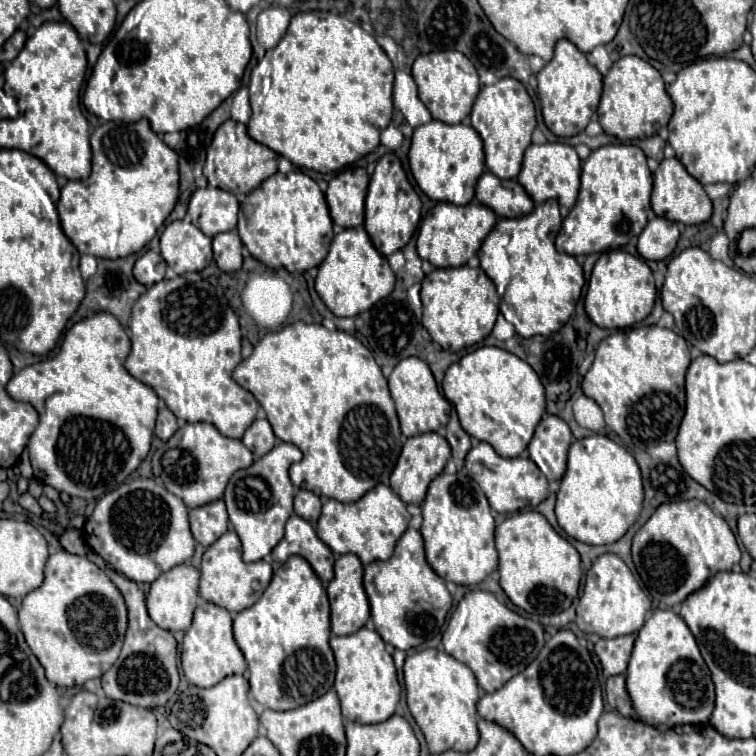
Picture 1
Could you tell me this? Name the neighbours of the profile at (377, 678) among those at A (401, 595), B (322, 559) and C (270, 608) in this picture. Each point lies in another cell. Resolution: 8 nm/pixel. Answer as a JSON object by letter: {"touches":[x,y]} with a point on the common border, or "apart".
{"A":{"touches":[380,636]},"B":"apart","C":{"touches":[334,661]}}

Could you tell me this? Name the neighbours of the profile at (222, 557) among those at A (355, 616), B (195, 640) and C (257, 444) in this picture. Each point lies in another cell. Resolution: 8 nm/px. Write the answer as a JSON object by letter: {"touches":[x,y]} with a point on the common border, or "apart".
{"A":"apart","B":{"touches":[216,605]},"C":"apart"}

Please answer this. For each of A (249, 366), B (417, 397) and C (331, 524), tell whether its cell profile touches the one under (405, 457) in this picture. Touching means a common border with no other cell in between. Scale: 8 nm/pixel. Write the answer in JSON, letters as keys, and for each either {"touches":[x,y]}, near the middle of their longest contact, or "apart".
{"A":{"touches":[396,461]},"B":{"touches":[420,433]},"C":{"touches":[397,494]}}

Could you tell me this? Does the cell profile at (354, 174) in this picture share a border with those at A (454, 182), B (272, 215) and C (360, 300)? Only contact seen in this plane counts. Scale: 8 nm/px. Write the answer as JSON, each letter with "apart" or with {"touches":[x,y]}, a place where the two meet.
{"A":"apart","B":{"touches":[329,211]},"C":{"touches":[351,227]}}

